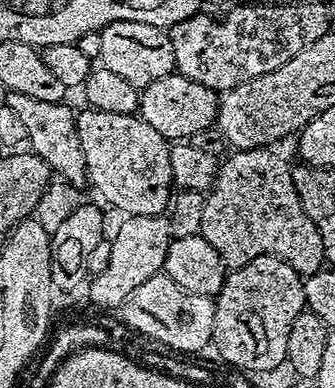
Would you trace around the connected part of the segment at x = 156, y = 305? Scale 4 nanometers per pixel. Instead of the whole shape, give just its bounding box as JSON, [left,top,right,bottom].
[118,274,215,352]

